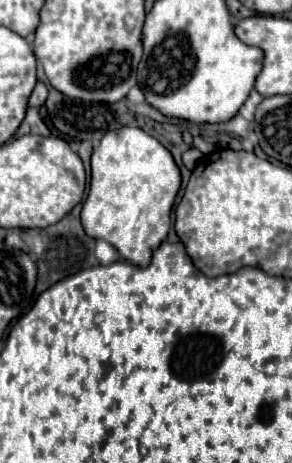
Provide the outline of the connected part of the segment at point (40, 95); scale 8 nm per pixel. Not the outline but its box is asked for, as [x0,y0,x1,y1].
[30,83,48,107]

